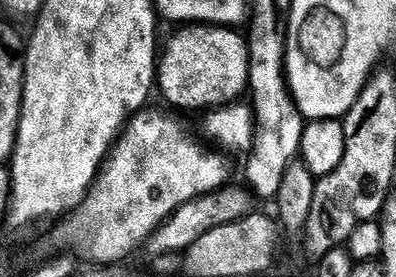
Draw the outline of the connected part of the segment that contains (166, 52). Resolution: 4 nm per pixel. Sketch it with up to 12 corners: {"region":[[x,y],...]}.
{"region":[[190,23],[165,38],[156,89],[209,111],[249,86],[237,28]]}

